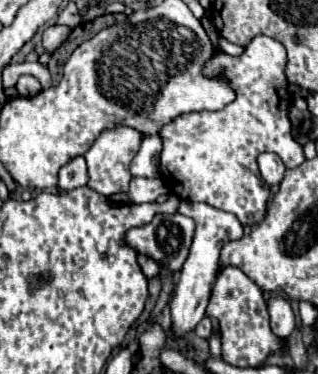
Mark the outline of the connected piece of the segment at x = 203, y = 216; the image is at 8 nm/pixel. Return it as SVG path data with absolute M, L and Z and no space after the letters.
M181 201L179 209L181 215L187 215L195 221L195 237L191 245L191 253L181 269L181 277L175 289L175 295L169 303L171 307L171 317L173 317L173 329L179 335L185 335L195 329L195 325L205 317L205 309L211 297L211 287L217 277L217 267L219 267L219 251L227 241L235 241L243 237L243 225L233 213L215 209L207 203L191 203L191 201Z

